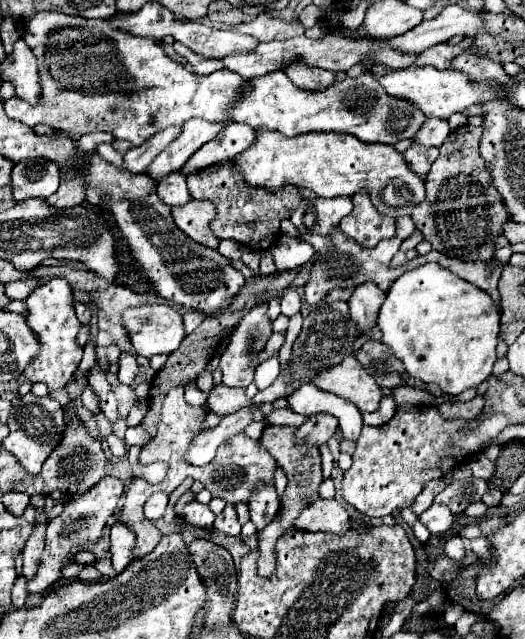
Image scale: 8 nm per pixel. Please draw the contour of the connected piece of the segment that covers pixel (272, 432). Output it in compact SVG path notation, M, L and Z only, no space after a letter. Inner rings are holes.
M266 426L264 428L264 434L260 438L260 444L274 456L276 464L284 468L286 476L288 476L288 486L284 490L284 496L282 496L282 506L280 506L280 512L276 514L276 518L264 526L256 536L258 536L258 574L260 576L270 576L272 570L276 568L276 564L272 562L272 548L278 540L278 536L282 532L286 532L288 528L294 528L294 522L296 518L300 516L300 512L316 502L318 498L318 486L322 484L322 460L320 460L320 452L318 448L308 448L308 446L296 446L294 444L294 430L296 428L288 428L288 426Z

